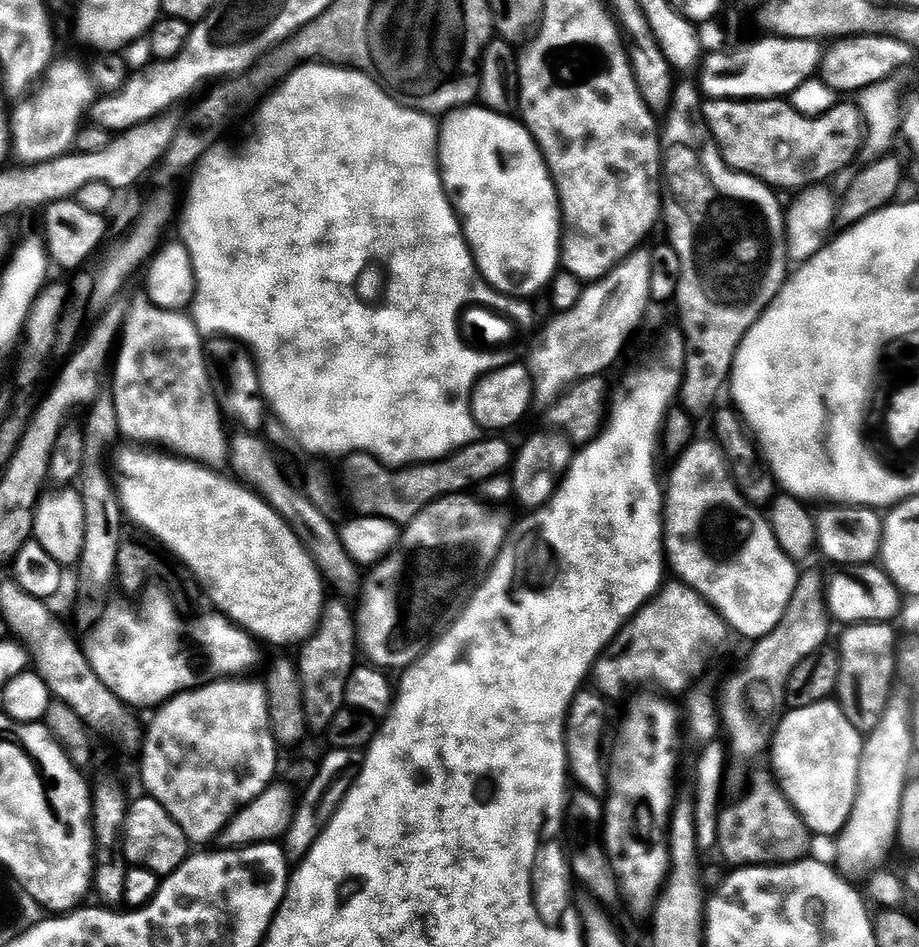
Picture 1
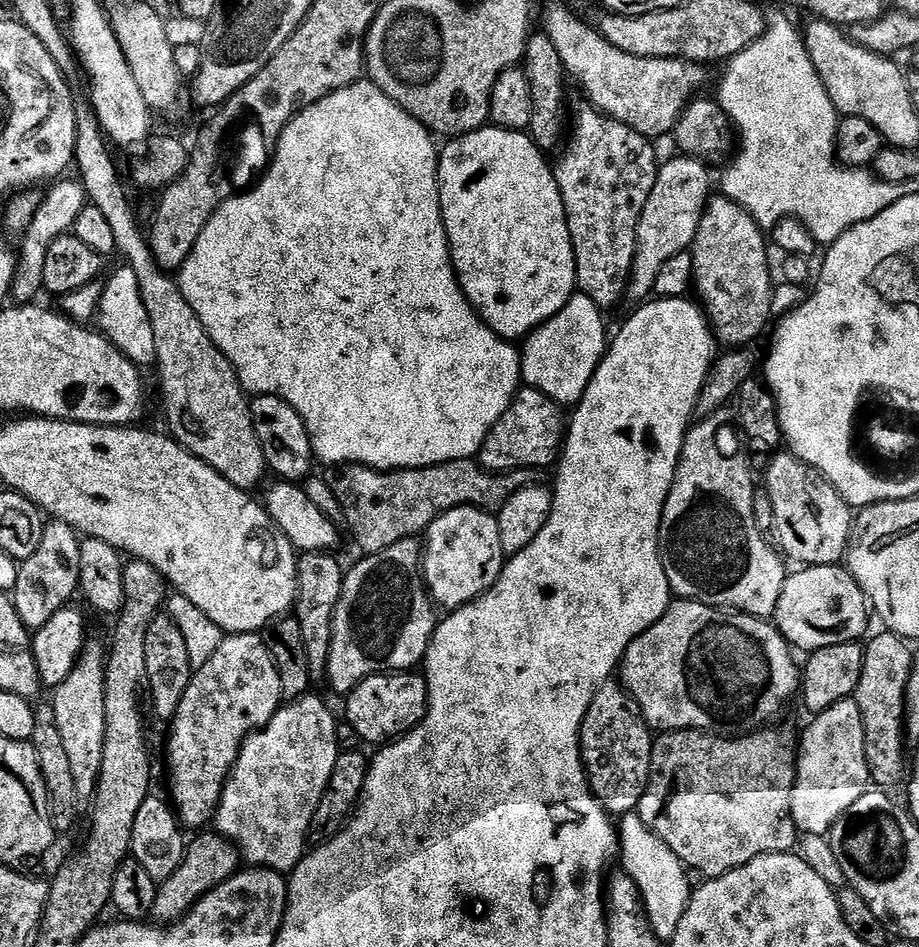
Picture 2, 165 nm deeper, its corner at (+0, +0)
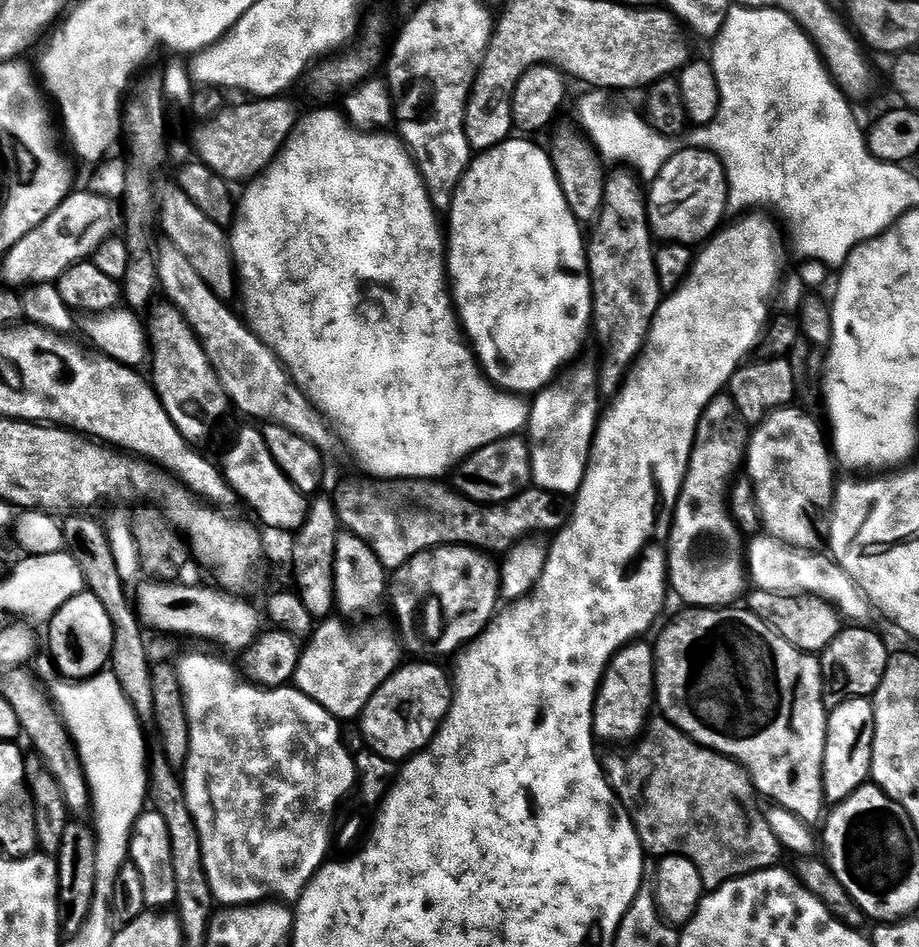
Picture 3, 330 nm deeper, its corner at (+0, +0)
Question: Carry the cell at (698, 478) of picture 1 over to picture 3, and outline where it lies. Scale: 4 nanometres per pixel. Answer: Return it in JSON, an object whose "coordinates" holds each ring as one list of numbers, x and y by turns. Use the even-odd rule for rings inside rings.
{"coordinates":[[721,394,713,398,710,406,706,406,706,410,702,414,702,418,698,422,698,430,696,431,696,441,692,447,692,457,688,463,688,473,684,479,684,485,680,487,680,497,676,503,676,513,672,519,672,533,668,535,667,550,668,550,668,583,671,591,676,592,685,600,685,605,693,608,722,608,732,606,737,603,736,600,744,592,744,587,750,584,750,568,746,563,746,544,744,548,744,540,740,537,740,528,736,525,736,520,732,517,732,512,728,509,728,487,732,484,732,479,736,476,736,471,741,471,742,465,745,463,746,457,750,451,750,428,743,416,740,415,736,408,736,403,733,402,731,395]]}

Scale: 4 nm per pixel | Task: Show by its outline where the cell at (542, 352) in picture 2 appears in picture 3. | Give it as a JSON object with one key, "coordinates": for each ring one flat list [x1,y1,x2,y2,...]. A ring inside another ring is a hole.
{"coordinates":[[575,363,532,400,529,409,528,441,533,485,559,496,575,495,588,468,593,434,602,412,599,369,590,364]]}

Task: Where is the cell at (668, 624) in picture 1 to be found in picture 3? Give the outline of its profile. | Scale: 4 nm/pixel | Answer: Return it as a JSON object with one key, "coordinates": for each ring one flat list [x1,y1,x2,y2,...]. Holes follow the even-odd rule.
{"coordinates":[[689,607,684,610,688,612,674,617,664,629,662,629,663,627,659,629,659,632,661,631,660,637,654,640,654,651,656,653,655,707,663,719,684,732,694,742,701,744,703,748,721,752,723,756,737,760,739,764,747,768,759,795,761,797,769,796,777,804,777,809,792,813,809,826,819,825,826,812,824,755,826,754,826,734,828,733,828,713,830,711,829,705,824,703,824,679,822,678,819,659,813,653,804,652,801,648,795,648,790,642,786,642,786,638,782,638,782,634,775,632,765,620,758,618,755,611,748,609,747,612,746,609,740,607]]}

